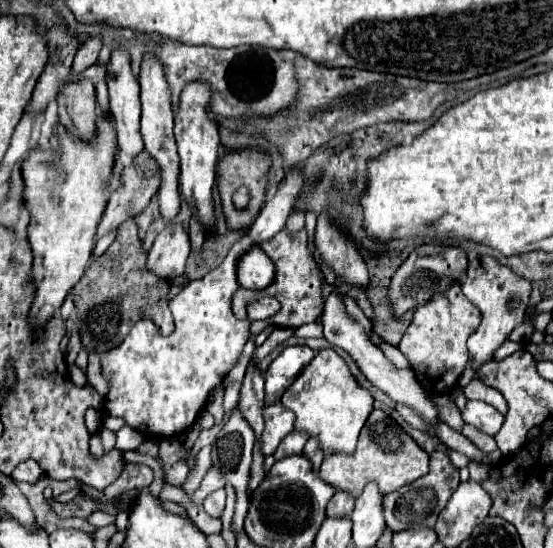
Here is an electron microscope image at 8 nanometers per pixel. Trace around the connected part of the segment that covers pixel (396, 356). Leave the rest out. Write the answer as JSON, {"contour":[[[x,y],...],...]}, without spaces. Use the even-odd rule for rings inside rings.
{"contour":[[[382,342],[382,344],[380,344],[380,350],[384,352],[384,356],[386,356],[394,366],[398,366],[398,368],[408,368],[408,366],[406,366],[408,360],[404,358],[404,354],[402,354],[398,348],[394,348],[394,346]]]}

